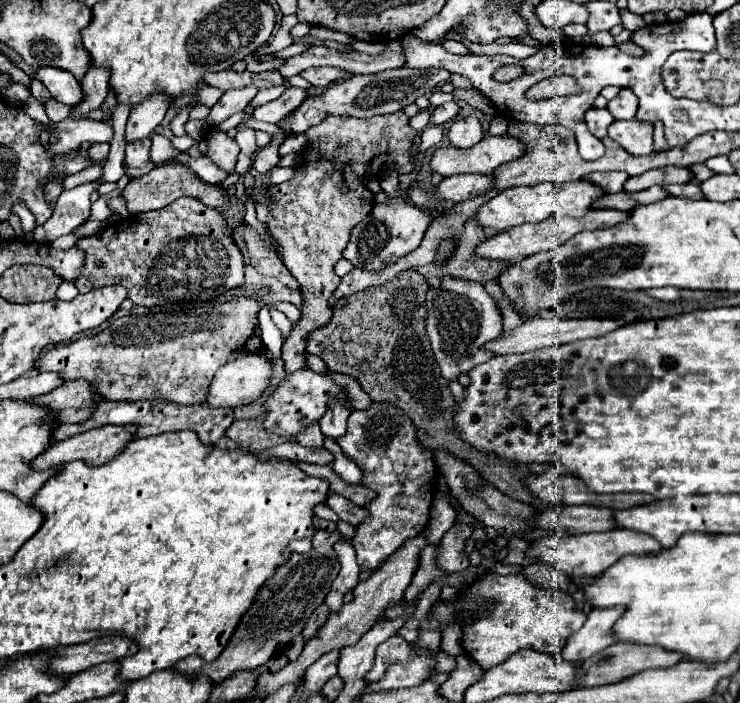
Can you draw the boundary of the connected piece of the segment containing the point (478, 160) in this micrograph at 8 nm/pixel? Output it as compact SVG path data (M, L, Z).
M485 135L469 149L445 147L437 149L431 159L431 169L443 177L459 173L491 175L499 165L511 163L525 155L525 145L511 135Z

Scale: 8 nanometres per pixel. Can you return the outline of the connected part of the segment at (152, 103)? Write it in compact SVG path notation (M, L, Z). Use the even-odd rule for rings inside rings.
M151 93L141 103L131 109L129 125L127 125L127 139L143 139L153 133L153 129L163 121L173 97L167 93Z

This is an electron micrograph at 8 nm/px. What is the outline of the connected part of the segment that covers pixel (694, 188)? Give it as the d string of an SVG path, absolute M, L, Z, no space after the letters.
M697 181L685 183L685 185L665 185L665 189L675 197L687 197L687 199L703 199L703 191Z

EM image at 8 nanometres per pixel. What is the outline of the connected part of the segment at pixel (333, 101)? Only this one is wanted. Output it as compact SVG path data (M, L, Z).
M399 67L399 69L387 69L385 73L375 75L353 75L341 83L333 83L327 87L327 91L319 97L307 97L305 103L293 113L293 117L283 119L277 123L279 129L289 133L305 133L309 127L319 125L325 115L337 113L337 115L351 115L351 117L373 117L373 115L387 115L397 113L409 103L415 103L419 95L429 93L433 87L441 85L449 79L449 71L443 67L429 67L429 69L413 69L413 67Z

